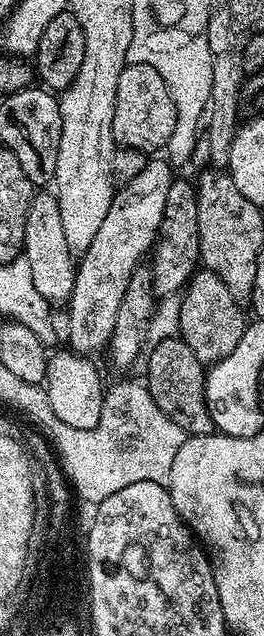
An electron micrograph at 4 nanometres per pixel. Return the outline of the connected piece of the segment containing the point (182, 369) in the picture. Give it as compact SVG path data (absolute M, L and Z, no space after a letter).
M179 336L155 343L151 349L147 351L149 354L146 385L154 404L178 424L185 435L213 433L212 417L208 411L208 402L204 399L205 363L200 362L194 352L190 352L190 344L183 342Z

